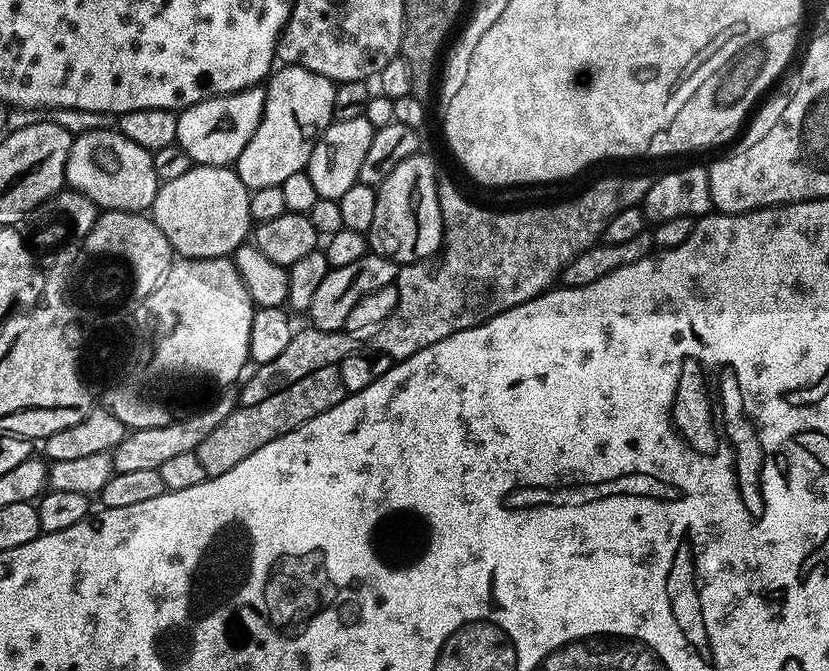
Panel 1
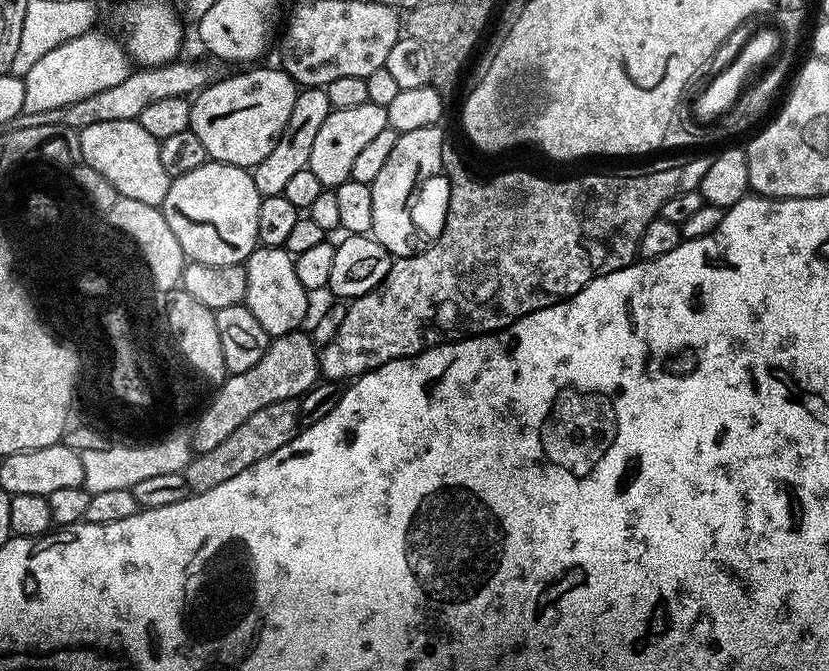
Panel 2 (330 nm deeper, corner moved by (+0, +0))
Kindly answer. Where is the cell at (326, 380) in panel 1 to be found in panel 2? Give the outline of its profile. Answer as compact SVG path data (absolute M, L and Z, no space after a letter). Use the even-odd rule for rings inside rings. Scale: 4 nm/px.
M283 400L274 402L270 406L262 406L262 410L257 410L255 414L250 414L234 434L229 434L225 440L214 450L193 455L183 474L188 483L189 493L205 492L214 490L221 482L226 482L230 478L238 478L242 470L250 470L254 462L262 462L262 458L270 458L274 450L282 450L286 442L290 442L300 431L300 405L296 400Z

